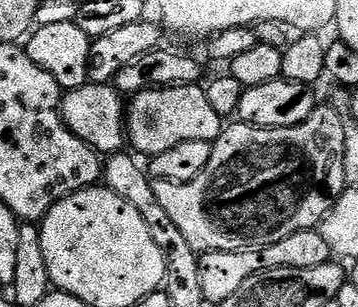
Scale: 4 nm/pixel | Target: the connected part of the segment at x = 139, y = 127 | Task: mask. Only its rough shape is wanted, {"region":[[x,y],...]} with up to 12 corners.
{"region":[[199,85],[130,96],[125,139],[150,157],[225,126]]}

